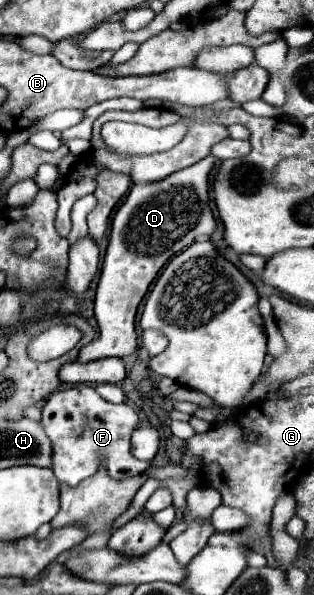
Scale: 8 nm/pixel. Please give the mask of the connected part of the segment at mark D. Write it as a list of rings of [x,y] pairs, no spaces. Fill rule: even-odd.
[[[207,156],[161,182],[157,180],[153,184],[135,184],[129,190],[127,198],[113,216],[109,246],[95,290],[95,318],[99,324],[99,338],[81,348],[81,362],[107,357],[123,358],[137,350],[137,306],[157,278],[159,270],[173,256],[191,246],[197,236],[213,234],[217,228],[209,198],[209,174],[215,162],[215,156]]]

